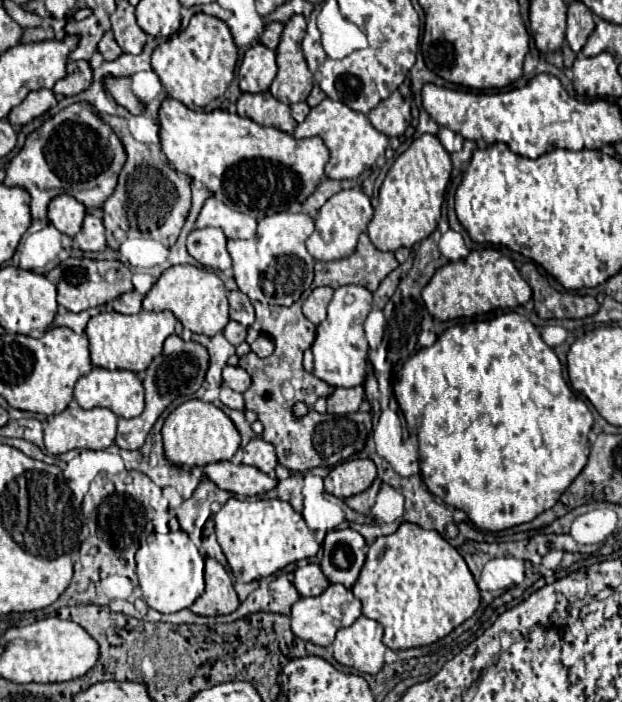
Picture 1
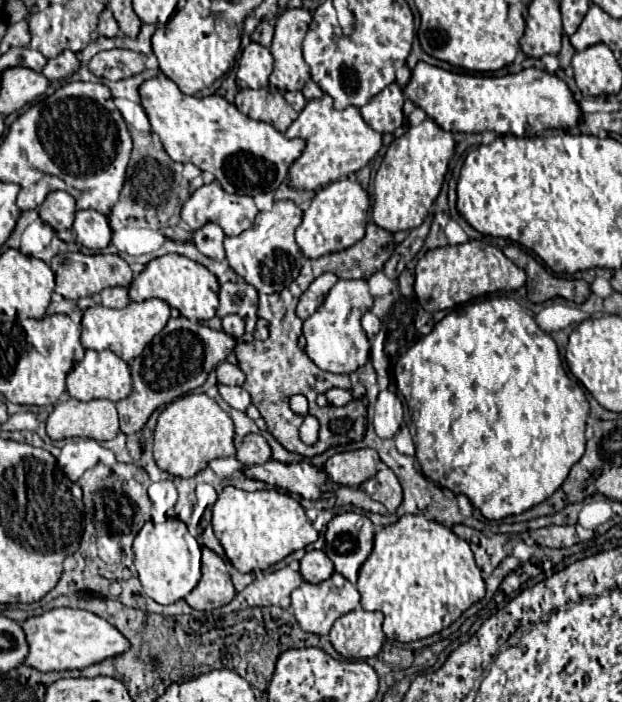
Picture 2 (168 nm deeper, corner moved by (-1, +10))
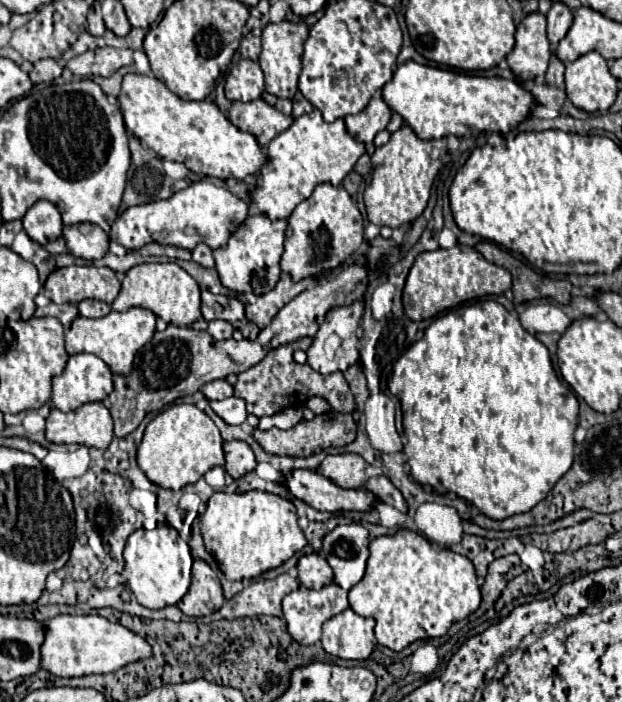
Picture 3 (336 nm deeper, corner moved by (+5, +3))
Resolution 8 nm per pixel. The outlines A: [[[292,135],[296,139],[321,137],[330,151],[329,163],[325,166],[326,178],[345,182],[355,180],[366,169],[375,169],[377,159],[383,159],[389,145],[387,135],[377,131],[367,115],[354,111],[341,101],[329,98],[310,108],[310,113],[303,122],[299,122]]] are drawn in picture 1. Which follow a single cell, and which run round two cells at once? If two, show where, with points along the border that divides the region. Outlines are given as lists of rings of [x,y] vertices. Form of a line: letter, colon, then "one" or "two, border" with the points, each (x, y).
A: one

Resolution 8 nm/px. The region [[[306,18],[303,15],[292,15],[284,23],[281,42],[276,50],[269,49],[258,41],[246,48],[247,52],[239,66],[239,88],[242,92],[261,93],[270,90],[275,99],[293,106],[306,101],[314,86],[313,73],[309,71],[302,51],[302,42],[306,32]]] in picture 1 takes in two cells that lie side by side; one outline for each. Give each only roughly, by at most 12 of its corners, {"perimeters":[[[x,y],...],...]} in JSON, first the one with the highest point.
{"perimeters":[[[303,15],[284,23],[270,93],[290,106],[314,86]],[[258,41],[239,66],[242,92],[270,90],[278,72],[276,50]]]}

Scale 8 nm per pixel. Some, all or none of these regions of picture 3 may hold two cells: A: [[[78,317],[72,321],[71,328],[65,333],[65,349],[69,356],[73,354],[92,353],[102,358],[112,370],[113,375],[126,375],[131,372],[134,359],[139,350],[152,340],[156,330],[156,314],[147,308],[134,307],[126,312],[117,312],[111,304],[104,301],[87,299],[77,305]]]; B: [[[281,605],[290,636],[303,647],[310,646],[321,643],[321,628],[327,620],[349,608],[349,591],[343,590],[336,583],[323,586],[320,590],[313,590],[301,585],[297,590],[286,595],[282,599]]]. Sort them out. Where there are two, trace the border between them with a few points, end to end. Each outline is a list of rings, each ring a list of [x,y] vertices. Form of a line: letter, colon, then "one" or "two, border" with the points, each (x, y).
A: two, border (113, 309), (101, 317), (78, 315)
B: one

